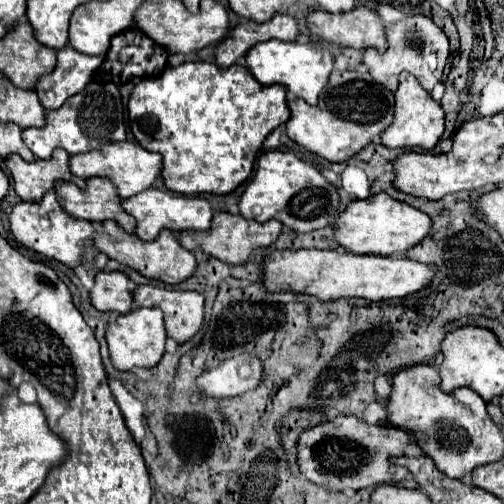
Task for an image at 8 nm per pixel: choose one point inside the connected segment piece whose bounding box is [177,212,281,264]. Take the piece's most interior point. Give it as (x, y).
(233, 239)

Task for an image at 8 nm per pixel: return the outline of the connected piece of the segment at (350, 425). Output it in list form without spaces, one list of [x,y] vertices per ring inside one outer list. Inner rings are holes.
[[[337,416],[331,422],[303,430],[297,440],[297,464],[301,474],[323,488],[359,490],[375,484],[397,484],[409,472],[389,462],[391,456],[403,456],[409,434],[401,428],[385,424],[365,424],[355,416]]]

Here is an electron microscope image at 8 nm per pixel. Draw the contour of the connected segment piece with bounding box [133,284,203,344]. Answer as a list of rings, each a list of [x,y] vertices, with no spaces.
[[[137,286],[135,306],[155,306],[163,310],[165,332],[179,344],[187,342],[203,324],[203,296],[199,292],[167,290],[159,286]]]

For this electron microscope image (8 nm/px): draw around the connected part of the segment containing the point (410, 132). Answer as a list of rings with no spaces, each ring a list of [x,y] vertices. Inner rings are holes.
[[[403,72],[399,76],[399,88],[395,92],[395,118],[393,124],[381,134],[381,144],[387,148],[425,148],[433,150],[435,144],[439,142],[441,134],[445,130],[445,120],[443,120],[443,110],[441,106],[425,92],[415,76],[409,76]]]

